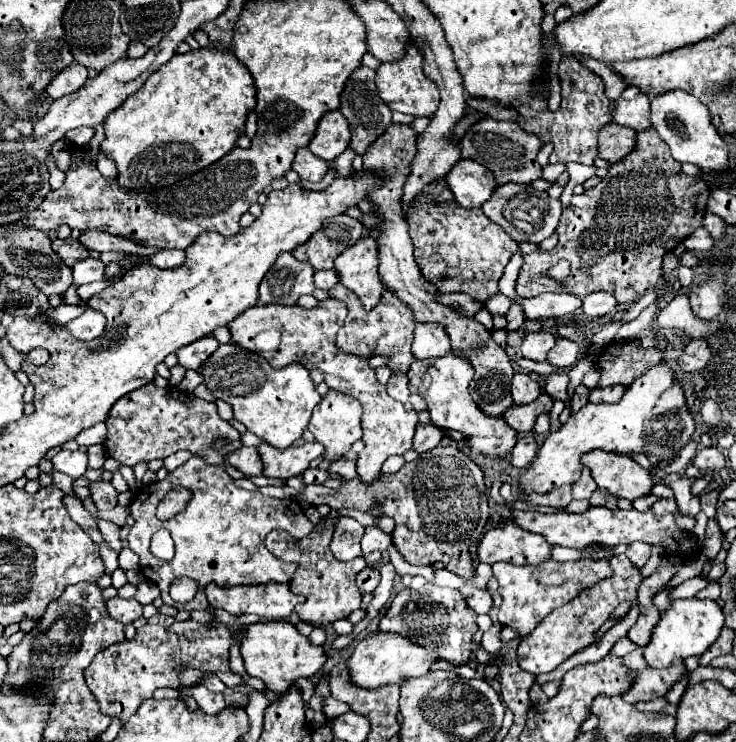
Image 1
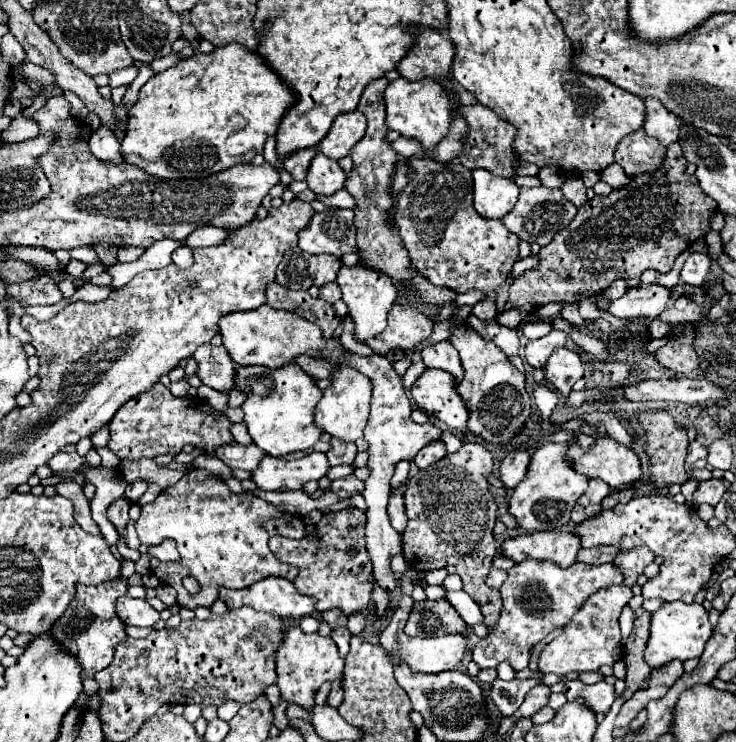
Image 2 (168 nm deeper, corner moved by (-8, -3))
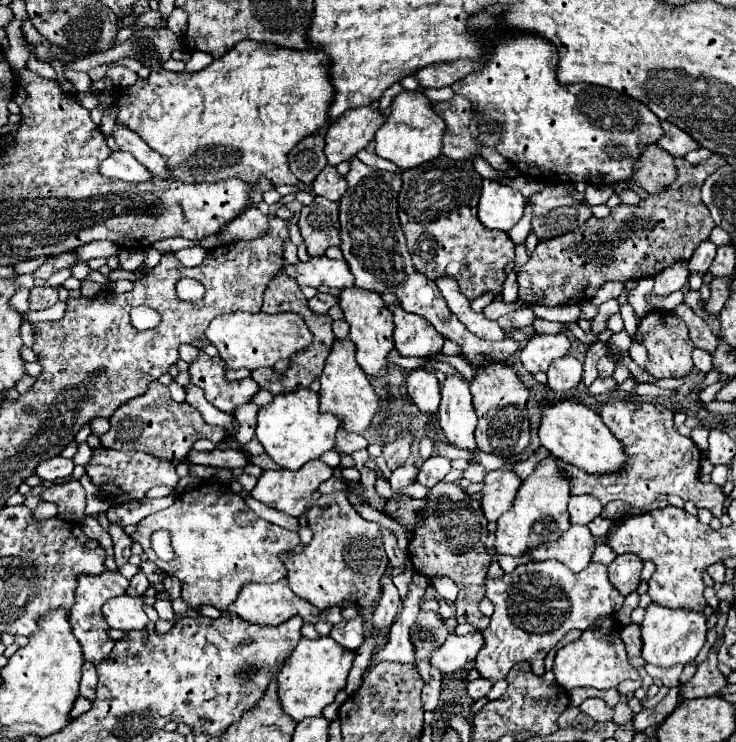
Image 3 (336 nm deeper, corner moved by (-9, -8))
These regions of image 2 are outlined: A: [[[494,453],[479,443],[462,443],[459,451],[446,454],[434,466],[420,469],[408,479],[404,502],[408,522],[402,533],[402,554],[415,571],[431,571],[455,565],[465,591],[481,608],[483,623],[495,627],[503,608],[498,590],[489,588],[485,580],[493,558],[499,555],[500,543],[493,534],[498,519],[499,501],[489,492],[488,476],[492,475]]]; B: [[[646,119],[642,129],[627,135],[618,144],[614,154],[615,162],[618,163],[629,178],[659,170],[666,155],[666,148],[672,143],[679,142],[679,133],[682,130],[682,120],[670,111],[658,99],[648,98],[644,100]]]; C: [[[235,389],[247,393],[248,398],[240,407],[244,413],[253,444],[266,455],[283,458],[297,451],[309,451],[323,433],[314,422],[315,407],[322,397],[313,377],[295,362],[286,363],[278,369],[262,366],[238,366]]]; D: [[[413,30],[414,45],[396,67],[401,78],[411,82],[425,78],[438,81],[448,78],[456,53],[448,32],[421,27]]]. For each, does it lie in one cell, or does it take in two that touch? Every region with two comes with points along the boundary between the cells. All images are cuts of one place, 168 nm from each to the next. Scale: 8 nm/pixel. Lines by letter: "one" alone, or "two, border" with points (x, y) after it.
A: one
B: two, border (642, 127), (654, 137), (665, 148)
C: one
D: one

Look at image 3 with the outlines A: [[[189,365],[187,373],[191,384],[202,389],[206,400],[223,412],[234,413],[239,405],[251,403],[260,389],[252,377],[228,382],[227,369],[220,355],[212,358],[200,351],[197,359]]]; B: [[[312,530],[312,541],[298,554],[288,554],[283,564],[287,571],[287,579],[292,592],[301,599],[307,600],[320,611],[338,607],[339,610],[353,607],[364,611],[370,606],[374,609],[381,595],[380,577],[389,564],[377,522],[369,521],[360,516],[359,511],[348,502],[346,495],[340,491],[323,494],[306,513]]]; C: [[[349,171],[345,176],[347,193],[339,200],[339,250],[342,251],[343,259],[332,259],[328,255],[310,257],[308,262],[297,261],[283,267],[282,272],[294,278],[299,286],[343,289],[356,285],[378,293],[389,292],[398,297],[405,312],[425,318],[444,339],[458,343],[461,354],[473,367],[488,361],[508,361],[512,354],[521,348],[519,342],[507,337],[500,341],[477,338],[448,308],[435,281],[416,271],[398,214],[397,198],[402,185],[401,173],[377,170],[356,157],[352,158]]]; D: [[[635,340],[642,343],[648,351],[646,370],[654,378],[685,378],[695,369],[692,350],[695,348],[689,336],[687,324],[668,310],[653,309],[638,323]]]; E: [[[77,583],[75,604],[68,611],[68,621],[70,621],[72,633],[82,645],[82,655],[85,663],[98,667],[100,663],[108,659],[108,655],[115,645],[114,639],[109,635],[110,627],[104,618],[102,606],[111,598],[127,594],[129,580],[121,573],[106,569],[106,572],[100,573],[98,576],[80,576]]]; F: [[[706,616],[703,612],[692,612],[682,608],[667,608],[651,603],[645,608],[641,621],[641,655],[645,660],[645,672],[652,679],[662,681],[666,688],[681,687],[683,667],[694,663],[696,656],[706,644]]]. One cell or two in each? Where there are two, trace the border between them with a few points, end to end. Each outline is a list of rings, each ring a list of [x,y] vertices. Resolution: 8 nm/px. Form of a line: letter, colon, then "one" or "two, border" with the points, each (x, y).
A: one
B: one
C: two, border (343, 258), (354, 278), (352, 280), (354, 284)
D: one
E: one
F: two, border (646, 664), (650, 663), (660, 667), (670, 667), (676, 664), (683, 666)

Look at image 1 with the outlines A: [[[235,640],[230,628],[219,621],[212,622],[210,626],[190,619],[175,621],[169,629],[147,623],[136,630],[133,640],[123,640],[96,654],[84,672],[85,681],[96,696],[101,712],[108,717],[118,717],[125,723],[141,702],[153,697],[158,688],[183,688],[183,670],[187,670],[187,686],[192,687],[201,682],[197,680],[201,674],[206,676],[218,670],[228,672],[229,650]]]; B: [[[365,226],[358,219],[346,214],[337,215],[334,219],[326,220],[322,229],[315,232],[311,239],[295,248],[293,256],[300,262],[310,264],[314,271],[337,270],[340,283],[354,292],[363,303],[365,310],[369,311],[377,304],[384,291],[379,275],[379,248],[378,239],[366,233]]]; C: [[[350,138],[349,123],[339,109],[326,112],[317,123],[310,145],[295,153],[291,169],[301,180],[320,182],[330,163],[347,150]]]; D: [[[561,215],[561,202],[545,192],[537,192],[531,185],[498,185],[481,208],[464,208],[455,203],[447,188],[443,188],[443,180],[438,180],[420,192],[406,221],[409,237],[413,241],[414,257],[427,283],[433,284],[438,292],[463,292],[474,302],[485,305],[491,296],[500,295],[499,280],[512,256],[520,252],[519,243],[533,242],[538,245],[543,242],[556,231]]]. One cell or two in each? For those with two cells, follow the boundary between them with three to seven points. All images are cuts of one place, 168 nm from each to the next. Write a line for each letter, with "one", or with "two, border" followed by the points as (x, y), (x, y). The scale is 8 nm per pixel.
A: one
B: two, border (364, 234), (333, 261), (334, 268)
C: two, border (309, 146), (308, 148), (313, 153), (329, 163)
D: two, border (480, 208), (490, 219), (519, 242)

